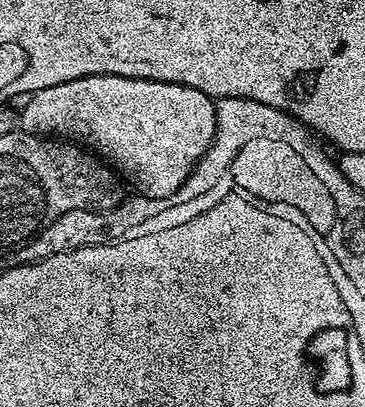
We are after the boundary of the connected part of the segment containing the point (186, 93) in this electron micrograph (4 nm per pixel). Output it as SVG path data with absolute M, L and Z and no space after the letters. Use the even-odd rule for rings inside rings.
M90 75L41 89L34 92L27 101L19 115L18 126L22 130L28 131L30 135L58 137L90 149L113 165L114 170L128 184L135 183L134 190L138 194L147 195L151 199L170 200L178 196L215 136L216 100L201 93L201 89L180 83L130 79L116 75Z

